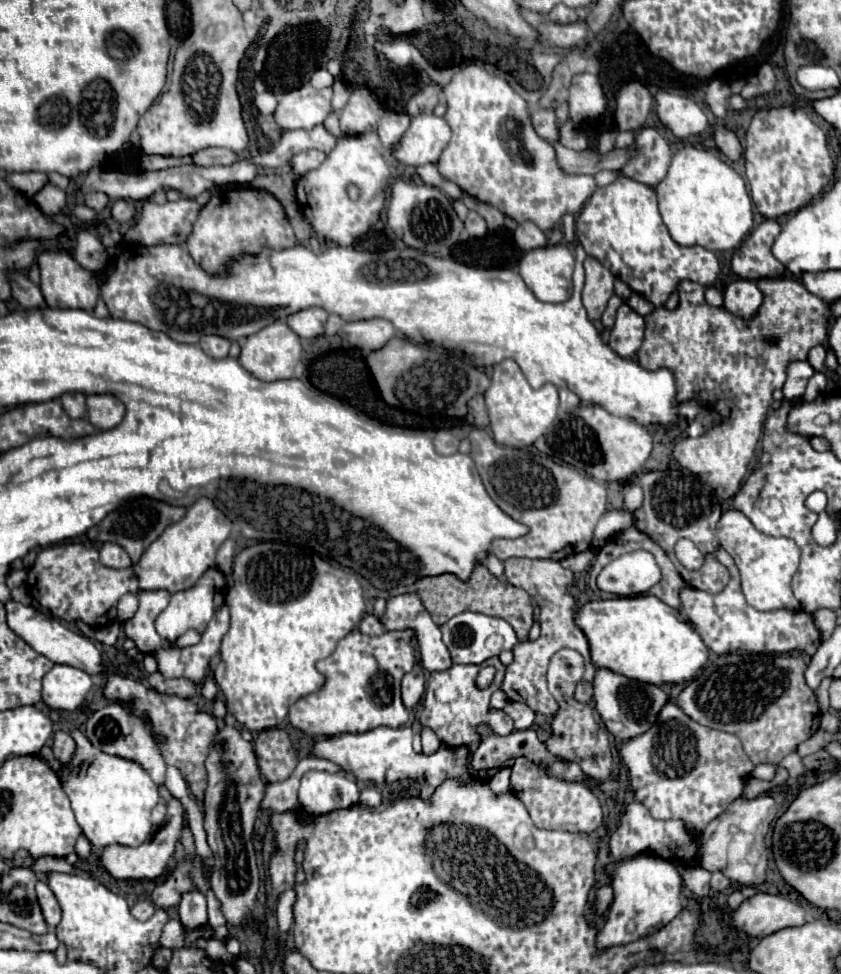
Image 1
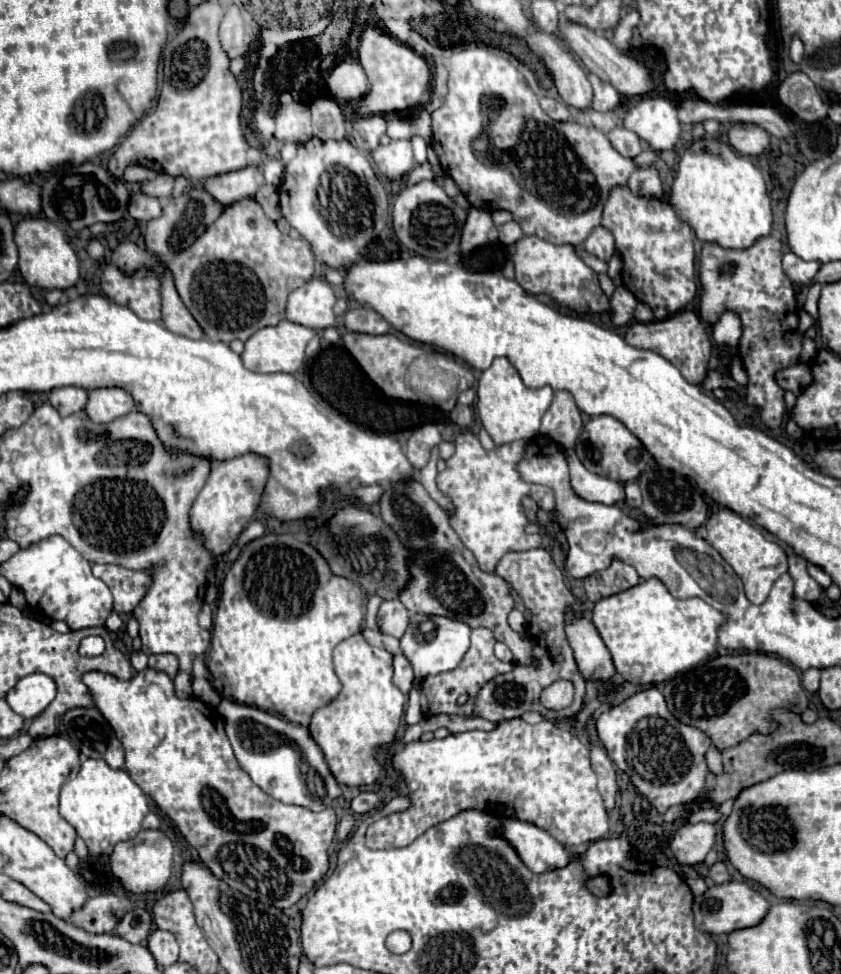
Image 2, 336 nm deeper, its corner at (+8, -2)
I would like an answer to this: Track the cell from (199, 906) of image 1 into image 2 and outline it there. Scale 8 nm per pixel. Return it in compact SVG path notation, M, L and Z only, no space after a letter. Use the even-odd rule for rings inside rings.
M72 708L64 714L62 724L72 746L76 746L84 756L104 760L114 770L124 768L122 742L96 708Z

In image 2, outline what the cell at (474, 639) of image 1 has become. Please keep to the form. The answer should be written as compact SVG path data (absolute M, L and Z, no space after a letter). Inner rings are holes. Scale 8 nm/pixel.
M412 614L410 624L406 634L400 638L400 646L404 656L410 660L414 668L416 680L430 676L430 674L440 674L454 670L460 660L464 658L468 646L470 646L470 634L472 628L464 622L444 618L444 616L426 616L426 614Z

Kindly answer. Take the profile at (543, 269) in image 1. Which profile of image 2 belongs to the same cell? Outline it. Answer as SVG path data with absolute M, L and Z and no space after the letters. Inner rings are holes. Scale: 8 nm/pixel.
M524 236L516 242L512 260L516 266L516 282L530 294L548 294L560 306L574 308L576 312L600 314L608 310L608 298L600 290L598 274L576 256L574 246L556 246L536 236Z

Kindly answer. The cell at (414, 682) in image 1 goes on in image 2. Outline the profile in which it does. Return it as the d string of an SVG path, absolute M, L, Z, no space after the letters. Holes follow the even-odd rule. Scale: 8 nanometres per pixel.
M396 654L394 656L394 684L400 688L402 694L408 694L414 682L414 674L412 674L412 666L410 662L404 658L404 654Z

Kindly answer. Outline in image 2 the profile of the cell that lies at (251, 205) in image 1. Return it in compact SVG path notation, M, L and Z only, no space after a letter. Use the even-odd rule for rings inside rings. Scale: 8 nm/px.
M244 198L232 206L226 206L224 214L220 214L220 218L208 226L208 230L196 238L188 250L176 254L176 260L168 262L168 272L172 274L182 302L202 326L206 338L228 344L232 340L246 342L256 330L278 324L284 318L288 294L304 286L304 282L314 276L314 264L314 254L304 238L292 240L288 234L282 234L276 222L264 214L256 200Z

